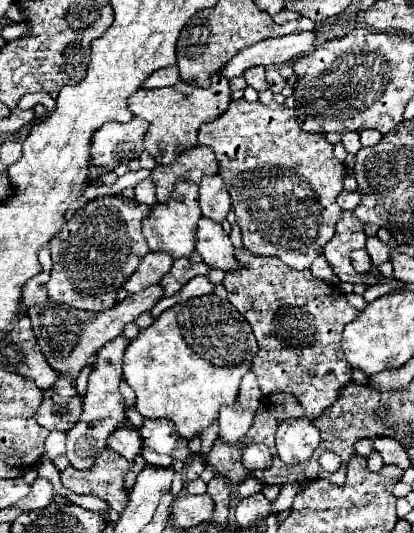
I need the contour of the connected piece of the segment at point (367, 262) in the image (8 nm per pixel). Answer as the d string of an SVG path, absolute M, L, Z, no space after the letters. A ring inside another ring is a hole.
M359 249L359 251L353 251L351 253L351 263L355 267L357 273L369 273L371 271L371 259L369 259L369 253L365 249Z

